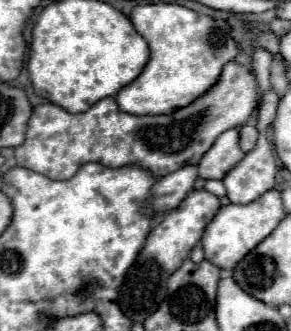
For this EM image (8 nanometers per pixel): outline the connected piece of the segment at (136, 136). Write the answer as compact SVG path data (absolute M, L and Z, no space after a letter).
M228 62L218 82L206 94L168 116L134 116L120 110L104 112L102 108L118 108L114 98L104 98L82 114L70 114L56 104L42 104L32 112L26 142L16 148L16 162L54 180L72 178L78 166L86 162L102 162L110 168L138 164L162 178L184 164L198 164L222 132L244 126L260 96L256 76L244 64Z

